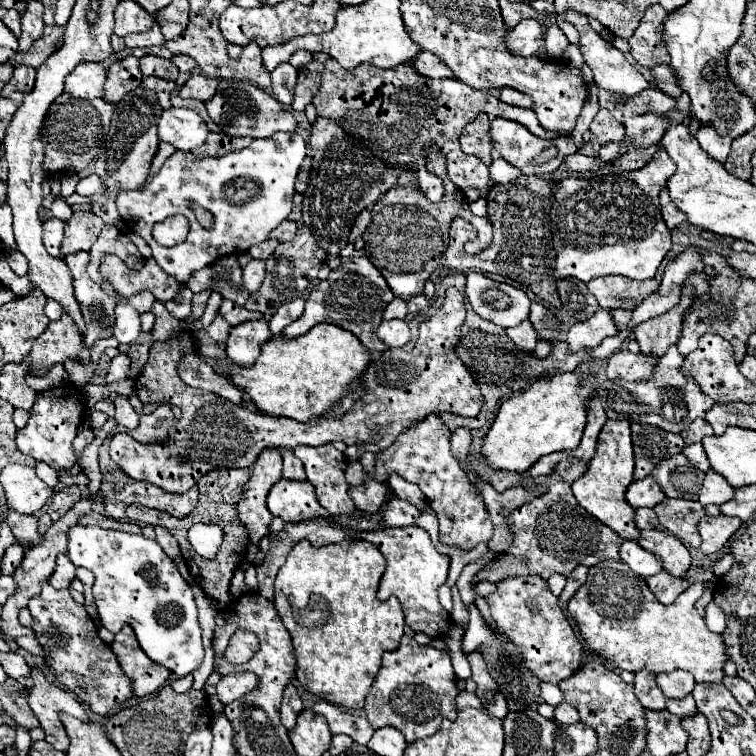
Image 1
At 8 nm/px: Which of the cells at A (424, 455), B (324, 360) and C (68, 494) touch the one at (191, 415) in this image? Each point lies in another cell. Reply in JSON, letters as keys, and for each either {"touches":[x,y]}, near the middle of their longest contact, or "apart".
{"A":{"touches":[408,428]},"B":{"touches":[329,410]},"C":"apart"}

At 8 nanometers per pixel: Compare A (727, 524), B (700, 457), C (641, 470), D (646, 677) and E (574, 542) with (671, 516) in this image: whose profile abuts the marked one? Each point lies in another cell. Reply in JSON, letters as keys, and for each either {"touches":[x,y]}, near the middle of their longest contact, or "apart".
{"A":{"touches":[697,530]},"B":"apart","C":"apart","D":"apart","E":"apart"}

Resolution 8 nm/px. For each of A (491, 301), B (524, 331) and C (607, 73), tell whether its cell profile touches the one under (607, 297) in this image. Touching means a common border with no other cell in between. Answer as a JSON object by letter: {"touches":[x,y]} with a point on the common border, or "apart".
{"A":"apart","B":"apart","C":"apart"}

